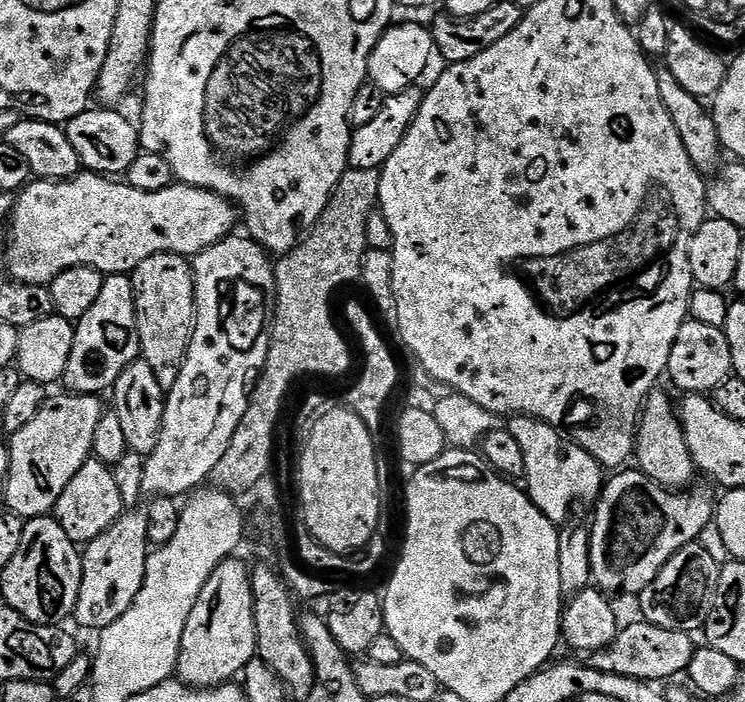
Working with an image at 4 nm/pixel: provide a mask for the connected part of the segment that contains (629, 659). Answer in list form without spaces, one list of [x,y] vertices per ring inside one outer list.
[[[637,622],[628,624],[619,629],[610,642],[597,652],[587,653],[587,667],[598,670],[602,674],[611,676],[628,676],[632,680],[643,680],[645,682],[657,682],[656,680],[668,680],[671,676],[687,673],[690,666],[690,658],[694,658],[698,647],[697,641],[682,630],[662,630],[662,626],[654,626]]]

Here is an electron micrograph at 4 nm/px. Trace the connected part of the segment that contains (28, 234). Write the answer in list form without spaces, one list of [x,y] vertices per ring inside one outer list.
[[[84,170],[81,171],[79,176],[72,177],[71,180],[33,179],[16,197],[16,205],[12,207],[12,215],[10,217],[11,224],[12,241],[8,244],[8,268],[12,271],[11,279],[18,284],[42,284],[48,286],[51,285],[54,278],[58,278],[58,274],[62,274],[62,270],[73,268],[79,264],[96,268],[99,272],[105,274],[130,274],[136,269],[138,262],[142,262],[154,254],[173,252],[185,258],[195,258],[202,249],[214,246],[219,240],[224,240],[227,236],[233,235],[235,228],[232,227],[238,224],[238,209],[232,201],[205,188],[195,188],[189,184],[174,182],[166,190],[147,192],[146,190],[134,190],[126,182],[113,182],[109,177]]]

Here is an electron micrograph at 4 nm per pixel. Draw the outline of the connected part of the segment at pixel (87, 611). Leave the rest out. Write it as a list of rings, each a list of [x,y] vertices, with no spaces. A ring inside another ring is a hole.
[[[136,510],[125,511],[110,530],[94,538],[83,549],[82,586],[78,590],[74,620],[84,628],[99,630],[118,622],[118,618],[130,610],[134,598],[138,598],[138,590],[142,590],[150,551],[148,518],[132,511]]]

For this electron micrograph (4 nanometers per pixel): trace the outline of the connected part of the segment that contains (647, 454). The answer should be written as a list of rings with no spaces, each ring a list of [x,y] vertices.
[[[663,390],[650,393],[644,411],[640,413],[640,425],[636,428],[634,464],[651,480],[669,490],[687,489],[693,483],[692,475],[697,475],[698,469],[686,446],[686,434],[680,425],[677,405],[674,400],[672,404],[671,398]]]

